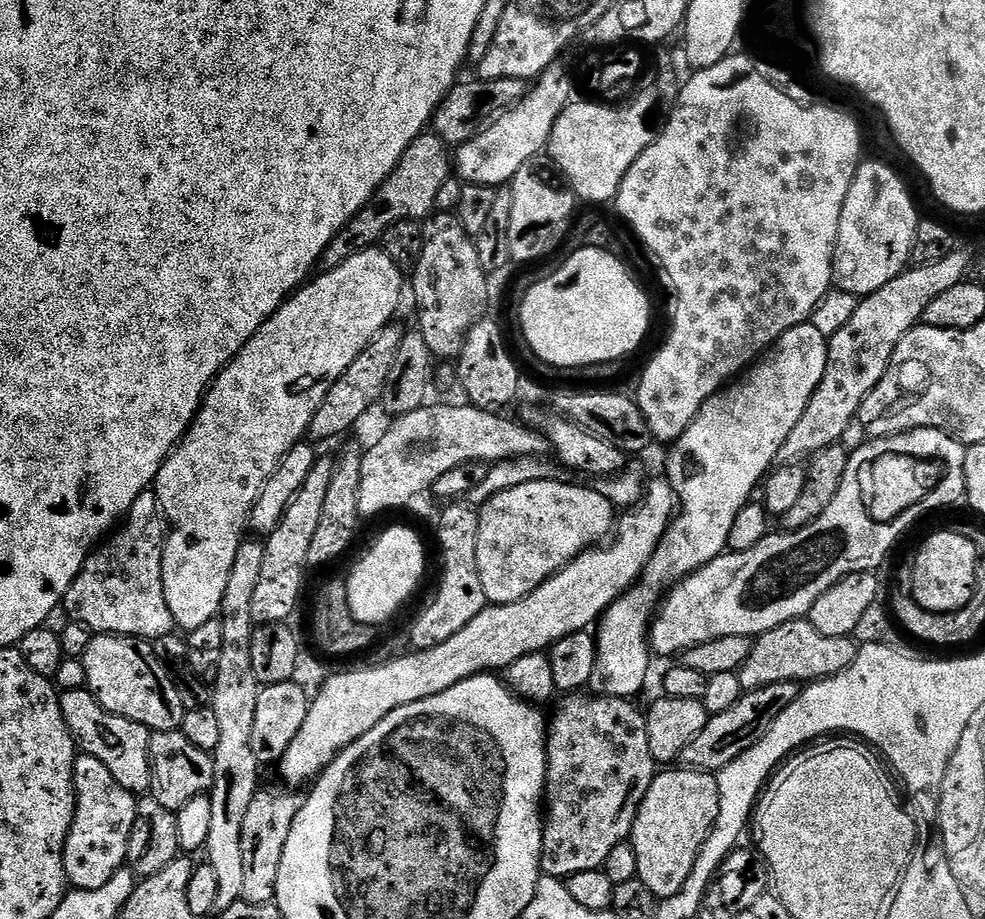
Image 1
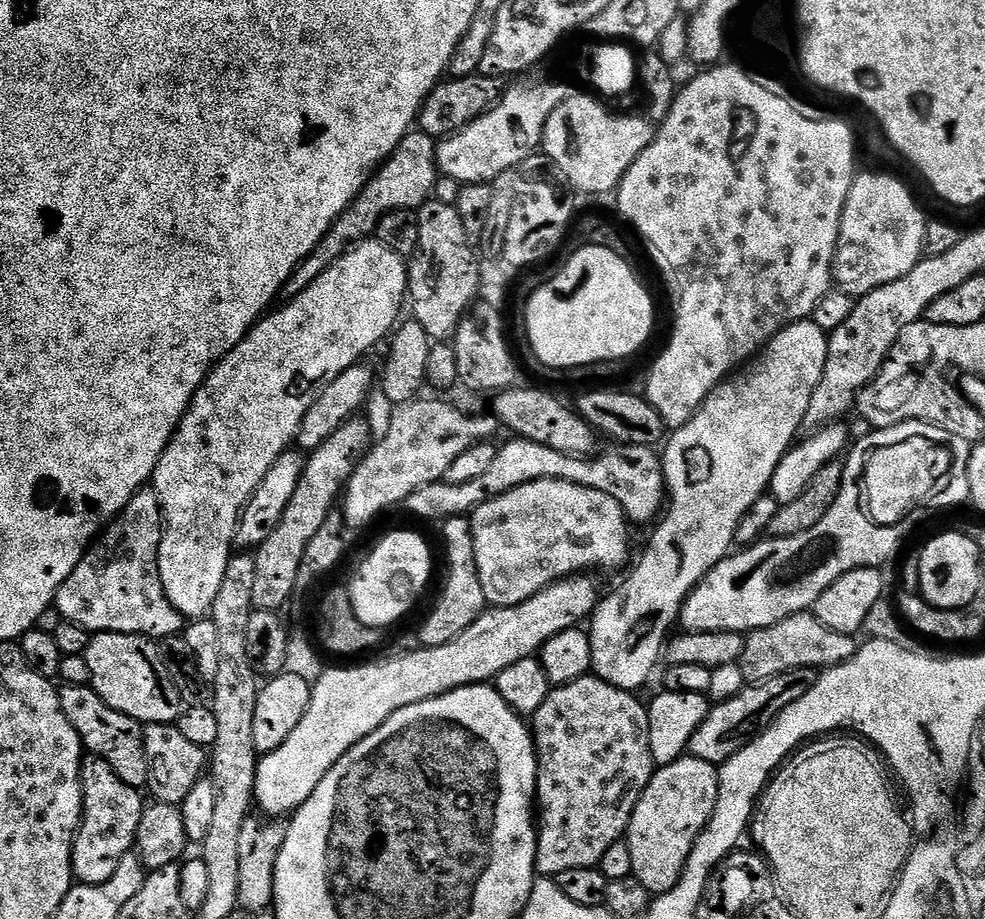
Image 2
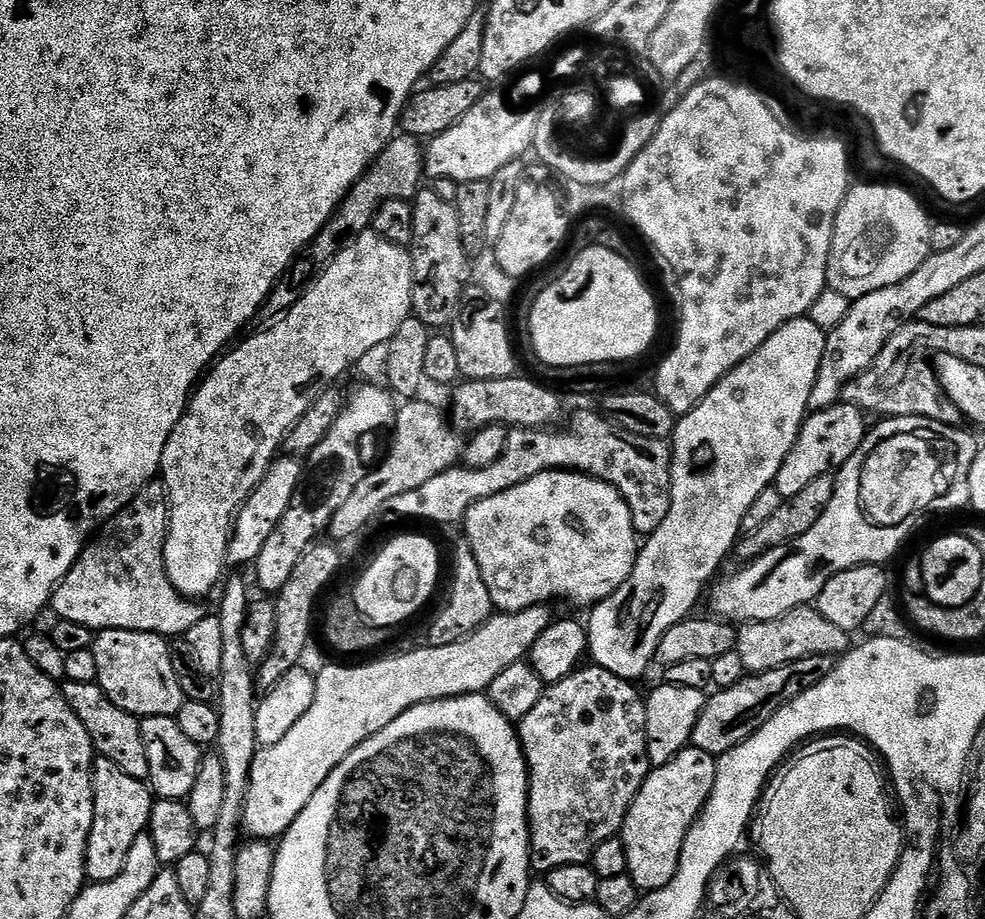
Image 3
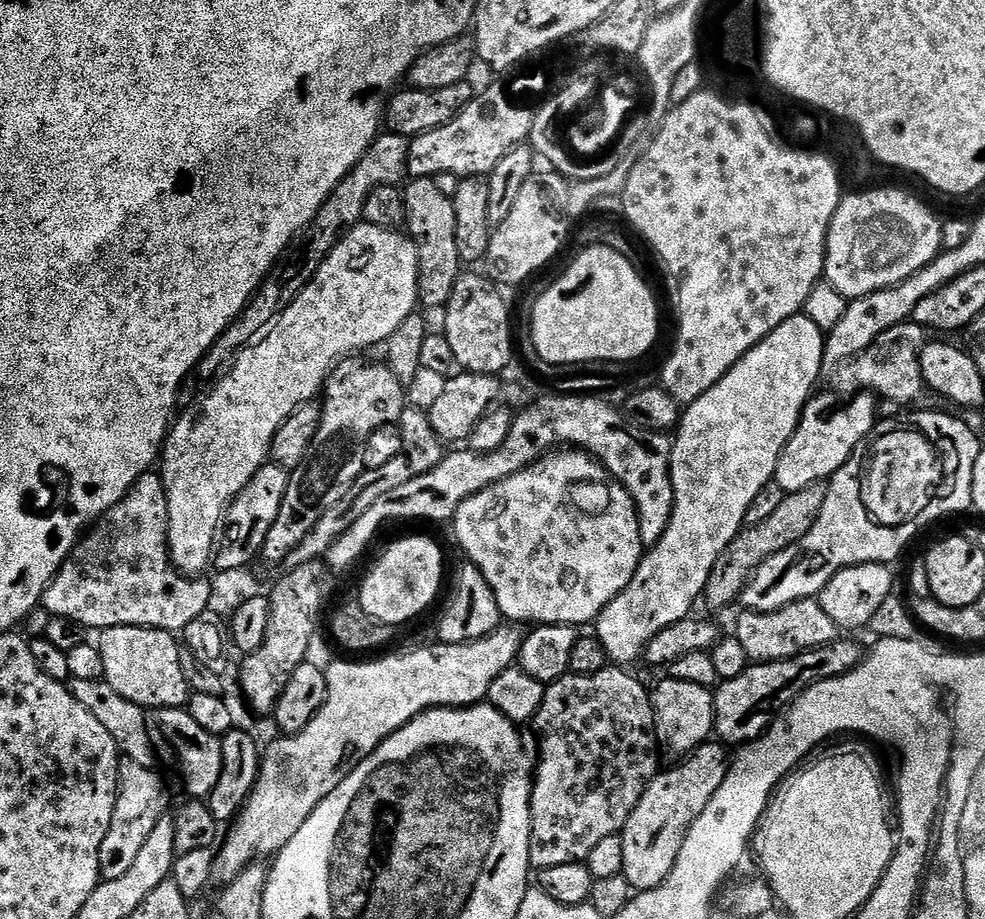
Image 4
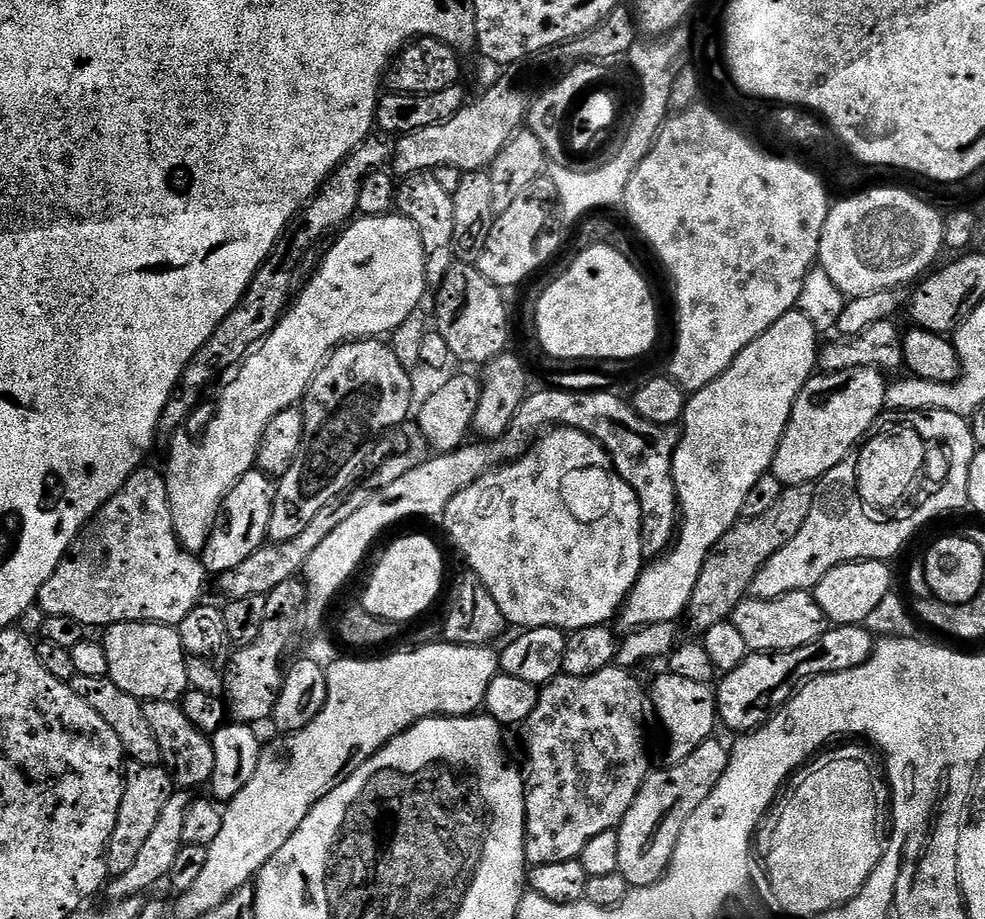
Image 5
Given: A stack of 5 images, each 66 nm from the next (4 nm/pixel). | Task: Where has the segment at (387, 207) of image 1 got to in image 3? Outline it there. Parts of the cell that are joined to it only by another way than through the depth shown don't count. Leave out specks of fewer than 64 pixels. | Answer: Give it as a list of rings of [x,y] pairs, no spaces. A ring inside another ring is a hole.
[[[403,134],[392,137],[392,141],[384,147],[380,157],[361,176],[358,183],[344,195],[343,202],[336,207],[336,212],[328,219],[326,226],[322,226],[322,230],[312,241],[310,245],[312,260],[308,254],[301,255],[293,260],[291,268],[277,280],[276,285],[272,287],[272,293],[264,299],[263,315],[272,316],[268,318],[276,318],[289,312],[302,298],[302,294],[306,294],[308,285],[336,257],[336,253],[345,243],[344,235],[347,232],[356,234],[371,229],[374,214],[378,214],[378,206],[382,206],[384,200],[412,200],[415,197],[425,179],[424,149],[425,145],[417,137]]]

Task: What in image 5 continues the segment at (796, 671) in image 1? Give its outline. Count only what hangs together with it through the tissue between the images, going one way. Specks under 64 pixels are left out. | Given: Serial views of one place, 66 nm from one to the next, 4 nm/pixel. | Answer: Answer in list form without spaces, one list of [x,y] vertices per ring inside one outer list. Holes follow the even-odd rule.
[[[811,591],[791,592],[790,594],[782,594],[778,598],[770,598],[769,600],[746,598],[736,607],[730,621],[739,634],[742,634],[749,653],[789,652],[795,648],[806,646],[818,638],[822,638],[822,634],[827,632],[830,627],[829,621],[824,618],[822,606],[818,606],[815,595]]]

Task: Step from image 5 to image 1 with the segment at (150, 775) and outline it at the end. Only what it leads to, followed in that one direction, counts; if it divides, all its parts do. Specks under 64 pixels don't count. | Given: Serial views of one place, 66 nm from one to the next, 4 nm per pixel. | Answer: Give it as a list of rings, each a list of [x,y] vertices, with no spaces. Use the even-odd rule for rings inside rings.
[[[77,755],[74,762],[74,786],[76,787],[76,809],[74,822],[70,826],[70,834],[64,843],[64,879],[72,888],[82,890],[98,890],[98,886],[106,886],[110,878],[119,868],[125,867],[130,846],[130,830],[134,830],[137,797],[126,786],[118,786],[114,774],[106,770],[98,758]]]

